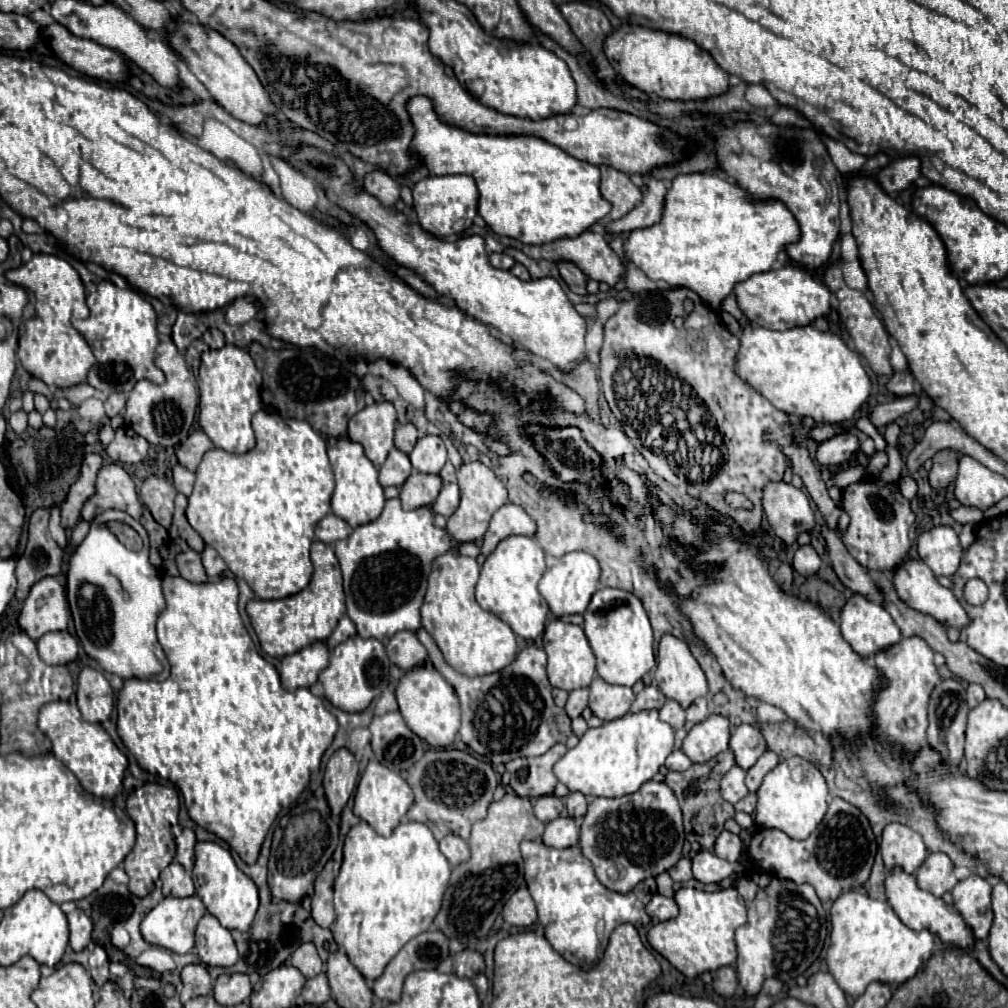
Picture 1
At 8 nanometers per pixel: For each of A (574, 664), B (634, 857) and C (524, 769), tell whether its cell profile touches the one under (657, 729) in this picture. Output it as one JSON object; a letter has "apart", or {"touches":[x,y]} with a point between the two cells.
{"A":"apart","B":{"touches":[624,794]},"C":{"touches":[555,763]}}

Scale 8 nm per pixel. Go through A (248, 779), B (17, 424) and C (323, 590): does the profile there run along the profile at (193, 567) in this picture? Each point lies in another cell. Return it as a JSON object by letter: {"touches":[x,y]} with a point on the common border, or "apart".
{"A":{"touches":[193,582]},"B":"apart","C":"apart"}

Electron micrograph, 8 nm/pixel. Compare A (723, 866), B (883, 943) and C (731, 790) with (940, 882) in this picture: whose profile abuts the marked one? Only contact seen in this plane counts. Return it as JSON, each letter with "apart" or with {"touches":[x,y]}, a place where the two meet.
{"A":"apart","B":"apart","C":"apart"}

